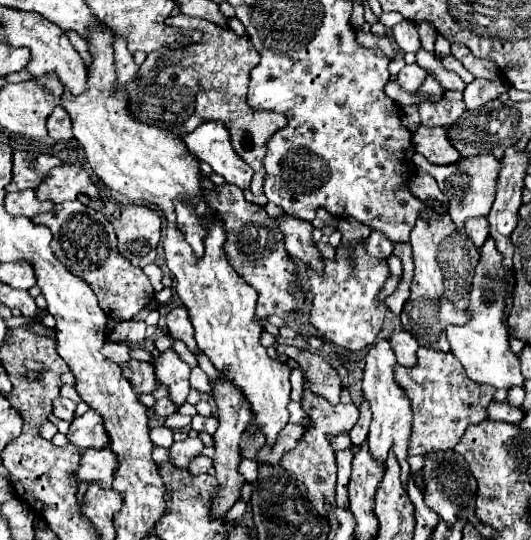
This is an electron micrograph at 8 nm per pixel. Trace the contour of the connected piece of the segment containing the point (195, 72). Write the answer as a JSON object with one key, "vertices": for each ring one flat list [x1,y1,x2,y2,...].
{"vertices":[[200,22,200,32,202,32,202,40,198,44,188,44,188,46,176,44,176,46,170,46,172,66,158,66,158,54,148,54,146,56,144,64,140,66,138,78,134,82,130,82,128,86,124,86,126,100,128,100,128,110,130,110,132,118,136,118,138,122,148,124,148,126,162,124,164,128,168,128,170,132,174,132,178,136,190,134,202,122,220,120,230,132,230,140,232,140,232,146,234,146,236,154,254,172,250,185,251,192,255,195,262,195,264,194,264,166,262,166,262,158,266,154,266,144,268,144,268,140,272,138,274,132,278,132,280,128,286,126,286,118,282,114,276,114,276,112,252,110,246,104,250,70,260,62,260,56,254,50,250,40,248,38,240,38,232,30,218,28,216,24,210,24,210,22]]}

